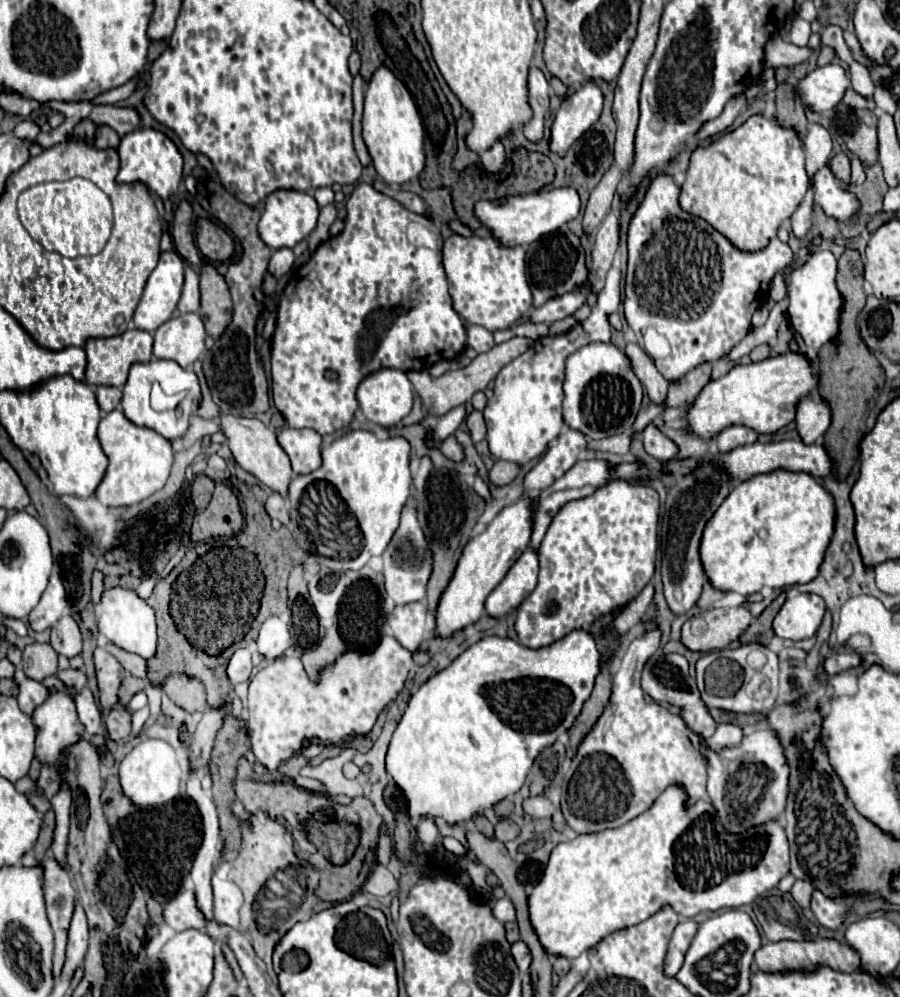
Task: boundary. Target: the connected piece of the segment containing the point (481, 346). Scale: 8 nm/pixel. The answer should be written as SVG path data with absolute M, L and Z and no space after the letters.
M468 326L468 346L472 346L478 354L484 354L494 348L492 332L482 326Z

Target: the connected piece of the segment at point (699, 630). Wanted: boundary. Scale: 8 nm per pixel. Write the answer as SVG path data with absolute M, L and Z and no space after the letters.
M716 608L702 612L682 626L682 644L694 652L724 650L750 626L752 614L744 608Z

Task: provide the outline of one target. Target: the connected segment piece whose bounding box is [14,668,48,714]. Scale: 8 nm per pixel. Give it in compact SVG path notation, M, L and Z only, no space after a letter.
M16 668L14 672L14 682L18 684L18 704L20 710L26 714L32 714L32 710L44 702L44 698L48 696L48 688L44 688L40 682L28 678L20 668Z

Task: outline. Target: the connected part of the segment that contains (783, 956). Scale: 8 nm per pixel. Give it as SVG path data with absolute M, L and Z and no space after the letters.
M834 938L768 942L754 954L754 958L762 972L780 972L780 968L808 968L808 964L828 964L840 972L852 972L852 968L860 968L860 954L846 942L838 942Z

